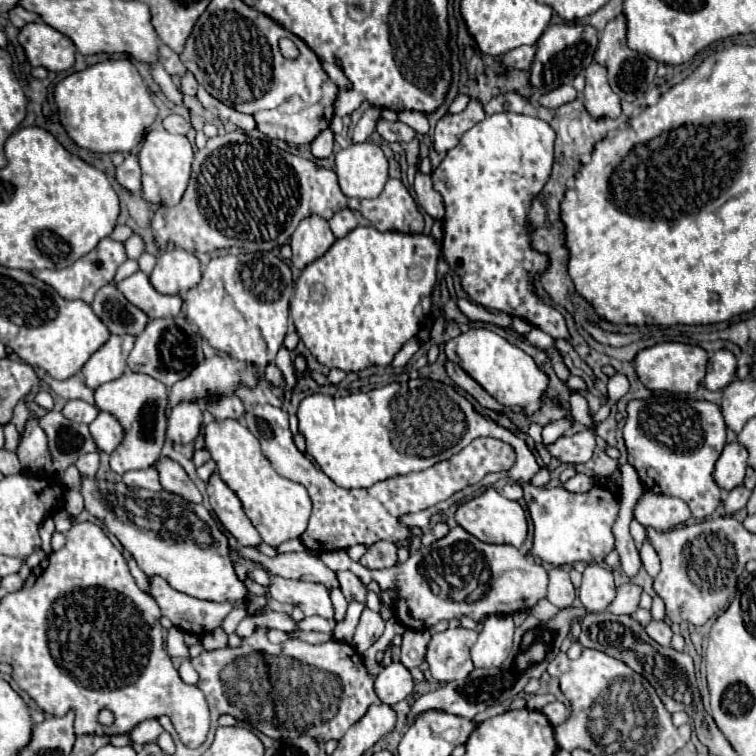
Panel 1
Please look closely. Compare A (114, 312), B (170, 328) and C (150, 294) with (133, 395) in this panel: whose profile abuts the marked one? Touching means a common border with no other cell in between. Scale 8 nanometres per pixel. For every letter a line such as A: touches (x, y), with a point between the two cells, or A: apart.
A: apart
B: touches (149, 376)
C: apart

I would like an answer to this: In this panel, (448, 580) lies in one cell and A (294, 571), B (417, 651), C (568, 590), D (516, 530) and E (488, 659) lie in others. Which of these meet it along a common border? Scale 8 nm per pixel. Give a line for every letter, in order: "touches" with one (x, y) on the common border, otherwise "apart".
A: touches (325, 564)
B: touches (415, 629)
C: touches (547, 584)
D: touches (487, 542)
E: touches (497, 614)

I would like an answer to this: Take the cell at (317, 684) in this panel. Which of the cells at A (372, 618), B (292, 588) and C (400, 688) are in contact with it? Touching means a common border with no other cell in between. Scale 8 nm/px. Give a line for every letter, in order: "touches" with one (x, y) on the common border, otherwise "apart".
A: touches (355, 648)
B: apart
C: touches (375, 691)

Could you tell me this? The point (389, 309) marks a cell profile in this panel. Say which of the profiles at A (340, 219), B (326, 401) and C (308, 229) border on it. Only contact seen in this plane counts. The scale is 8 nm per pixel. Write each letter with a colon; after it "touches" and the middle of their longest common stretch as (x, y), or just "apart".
A: touches (349, 232)
B: apart
C: touches (320, 256)

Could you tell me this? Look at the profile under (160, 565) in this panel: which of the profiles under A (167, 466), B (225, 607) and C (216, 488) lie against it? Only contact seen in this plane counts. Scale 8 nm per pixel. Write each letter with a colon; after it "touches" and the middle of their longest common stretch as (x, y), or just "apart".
A: touches (182, 497)
B: touches (190, 594)
C: touches (211, 511)

